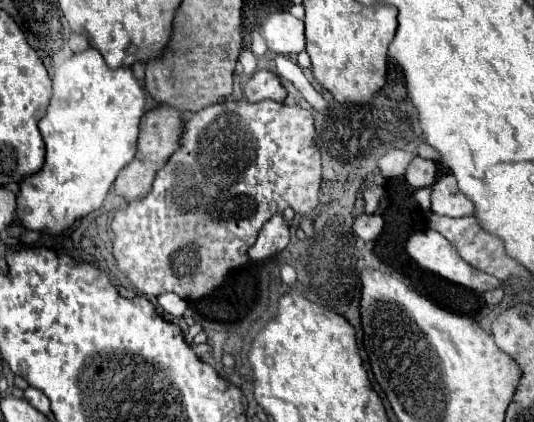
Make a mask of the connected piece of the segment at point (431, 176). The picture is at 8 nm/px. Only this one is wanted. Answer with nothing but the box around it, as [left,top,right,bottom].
[404,156,436,188]

